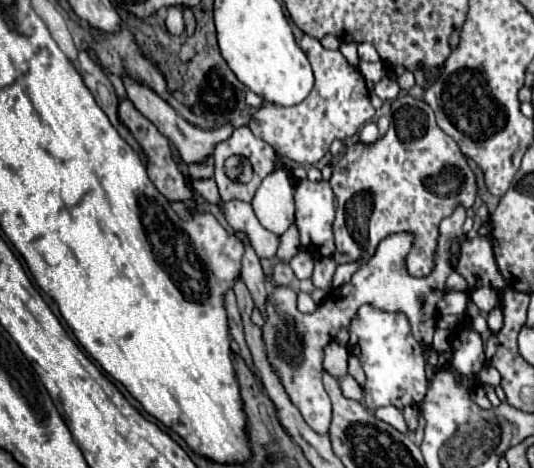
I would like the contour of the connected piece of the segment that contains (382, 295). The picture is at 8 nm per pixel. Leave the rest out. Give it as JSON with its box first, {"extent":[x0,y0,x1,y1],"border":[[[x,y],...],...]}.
{"extent":[263,208,465,434],"border":[[[457,208],[449,218],[441,220],[441,226],[439,226],[439,238],[438,248],[435,254],[435,270],[427,276],[427,278],[415,278],[407,272],[407,266],[405,266],[405,258],[407,258],[407,252],[411,250],[411,244],[413,244],[413,236],[409,232],[397,232],[397,234],[391,234],[387,238],[383,238],[379,242],[379,248],[375,250],[375,256],[371,256],[351,278],[351,282],[347,282],[345,286],[337,288],[331,292],[331,298],[327,298],[315,312],[311,314],[303,314],[297,310],[297,292],[289,286],[275,286],[269,296],[267,296],[267,306],[265,306],[265,324],[263,324],[263,340],[265,340],[265,350],[267,350],[267,360],[269,364],[273,366],[275,374],[279,376],[285,392],[289,394],[291,402],[299,408],[301,416],[305,418],[305,422],[319,434],[327,434],[329,432],[329,422],[331,422],[331,402],[329,402],[329,396],[323,388],[323,382],[321,382],[321,376],[323,376],[323,348],[335,338],[335,332],[339,332],[343,326],[349,326],[351,318],[357,314],[357,308],[361,304],[373,304],[375,308],[381,308],[381,310],[389,310],[389,312],[405,312],[409,322],[411,322],[411,328],[413,328],[413,336],[415,340],[423,340],[425,346],[431,344],[433,340],[433,332],[435,332],[435,324],[437,324],[437,300],[441,300],[447,292],[447,276],[451,274],[453,266],[451,266],[451,244],[453,240],[461,240],[463,238],[463,222],[465,222],[465,210],[463,208]]]}

